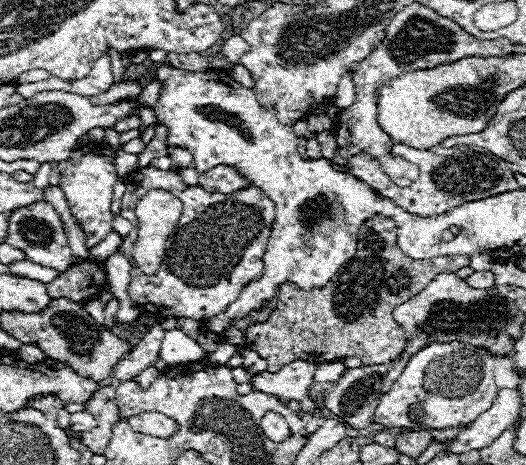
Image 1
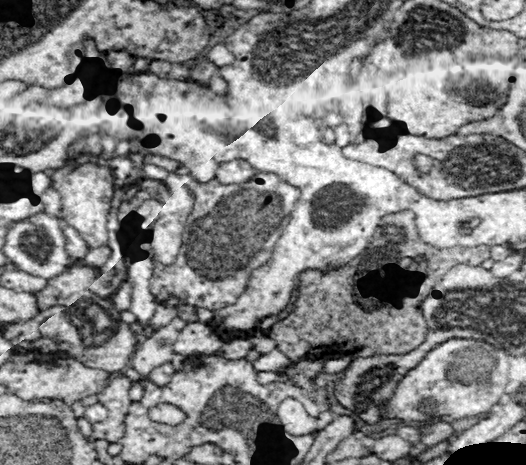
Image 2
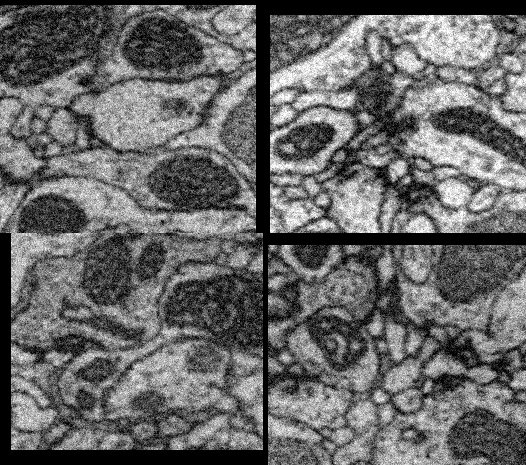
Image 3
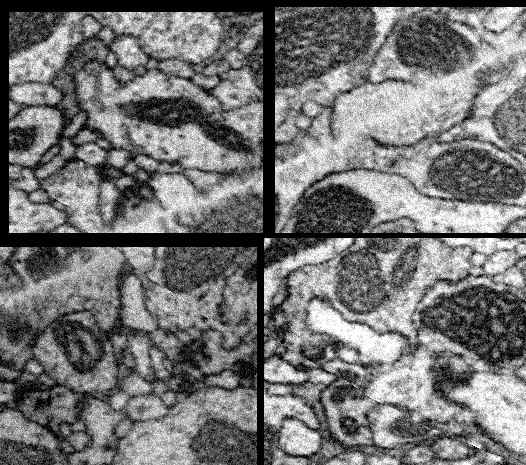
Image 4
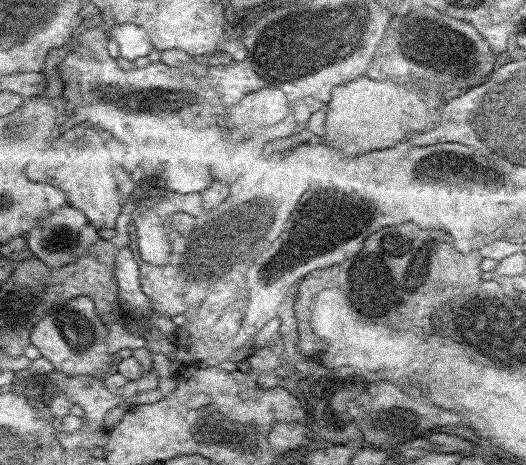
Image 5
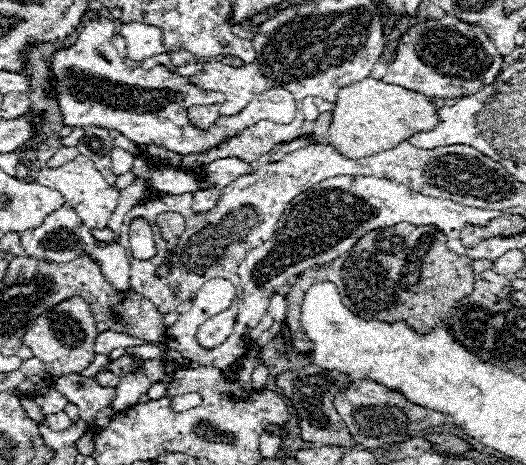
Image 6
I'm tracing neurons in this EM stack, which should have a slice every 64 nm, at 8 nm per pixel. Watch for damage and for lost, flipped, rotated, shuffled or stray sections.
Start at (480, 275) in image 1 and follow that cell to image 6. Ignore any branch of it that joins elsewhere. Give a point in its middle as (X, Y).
(510, 264)

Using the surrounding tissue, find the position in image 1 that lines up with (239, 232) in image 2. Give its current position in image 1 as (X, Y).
(222, 241)

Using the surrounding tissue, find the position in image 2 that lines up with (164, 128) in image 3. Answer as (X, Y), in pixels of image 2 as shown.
(452, 114)

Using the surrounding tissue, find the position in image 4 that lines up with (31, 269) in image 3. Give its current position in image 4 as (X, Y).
(282, 280)

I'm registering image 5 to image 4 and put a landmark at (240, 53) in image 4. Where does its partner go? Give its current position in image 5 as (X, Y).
(241, 43)

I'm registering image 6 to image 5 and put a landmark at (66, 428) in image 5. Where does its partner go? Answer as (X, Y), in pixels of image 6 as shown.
(58, 427)

